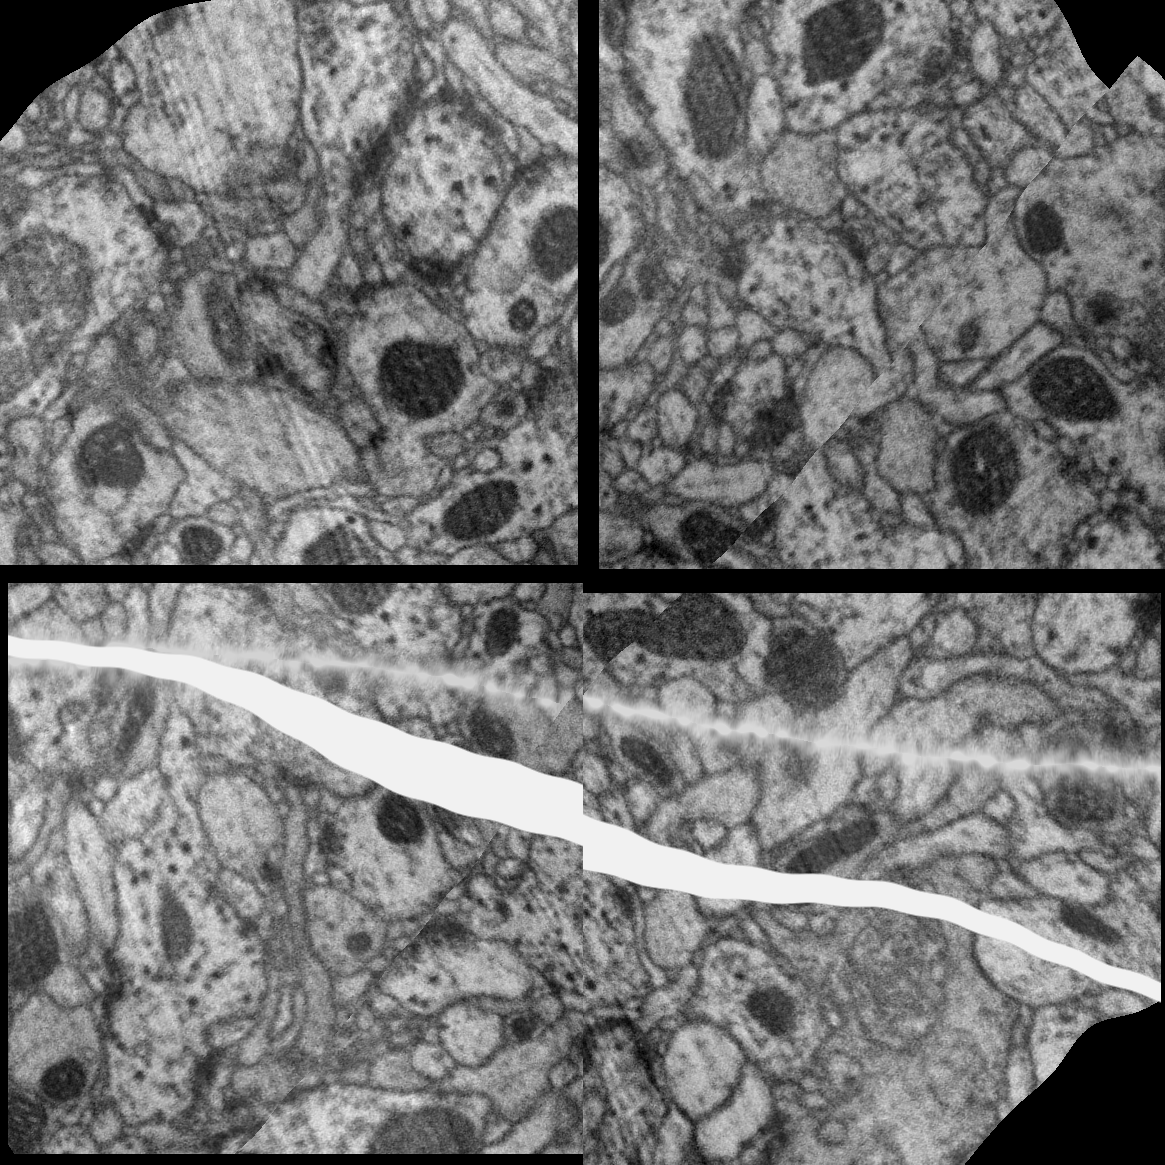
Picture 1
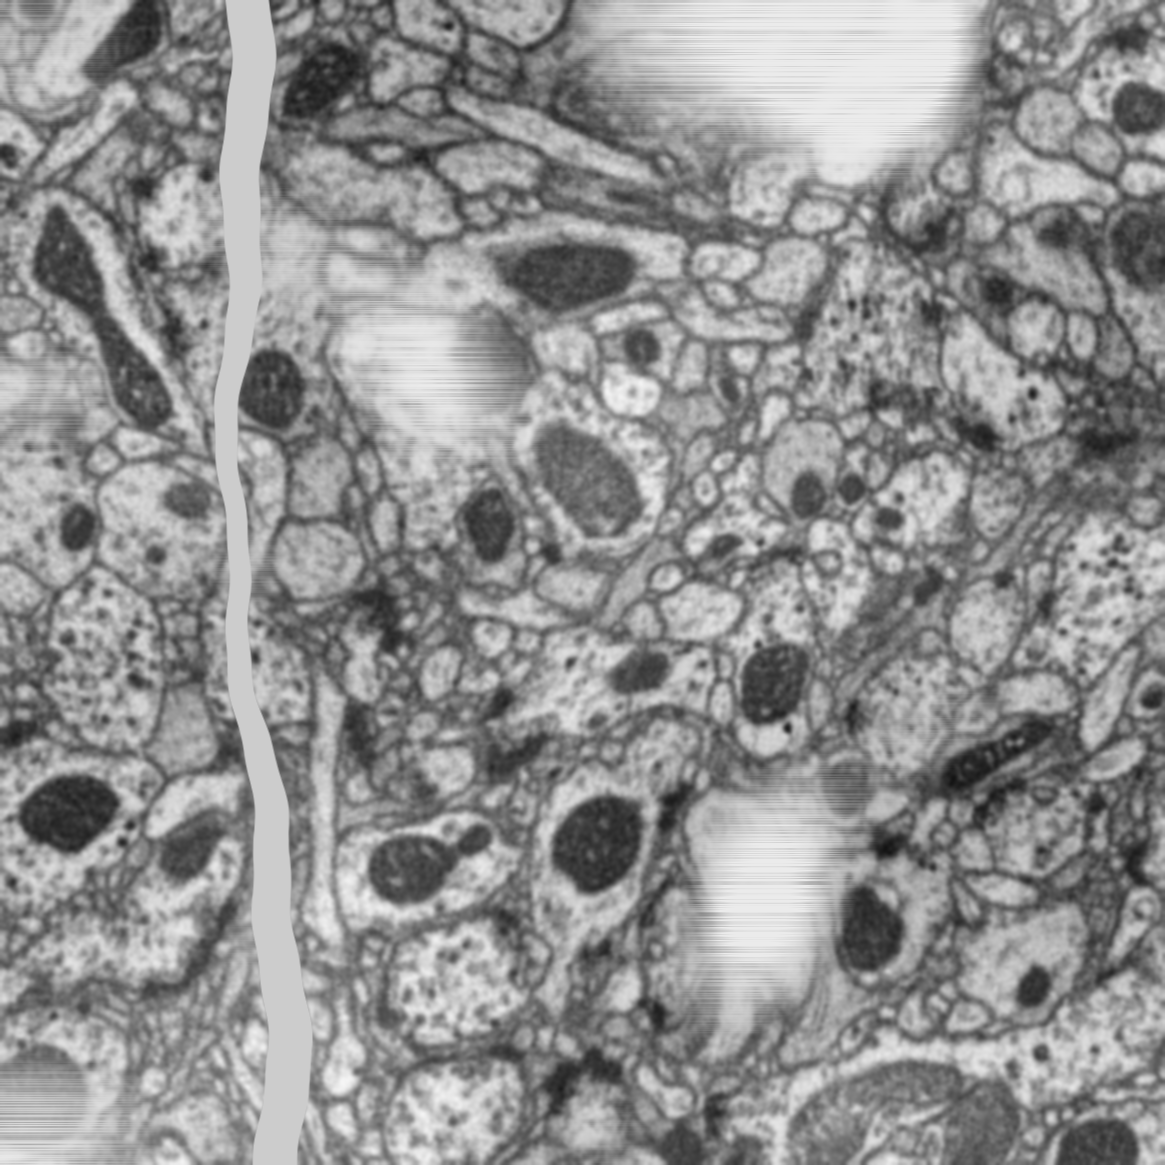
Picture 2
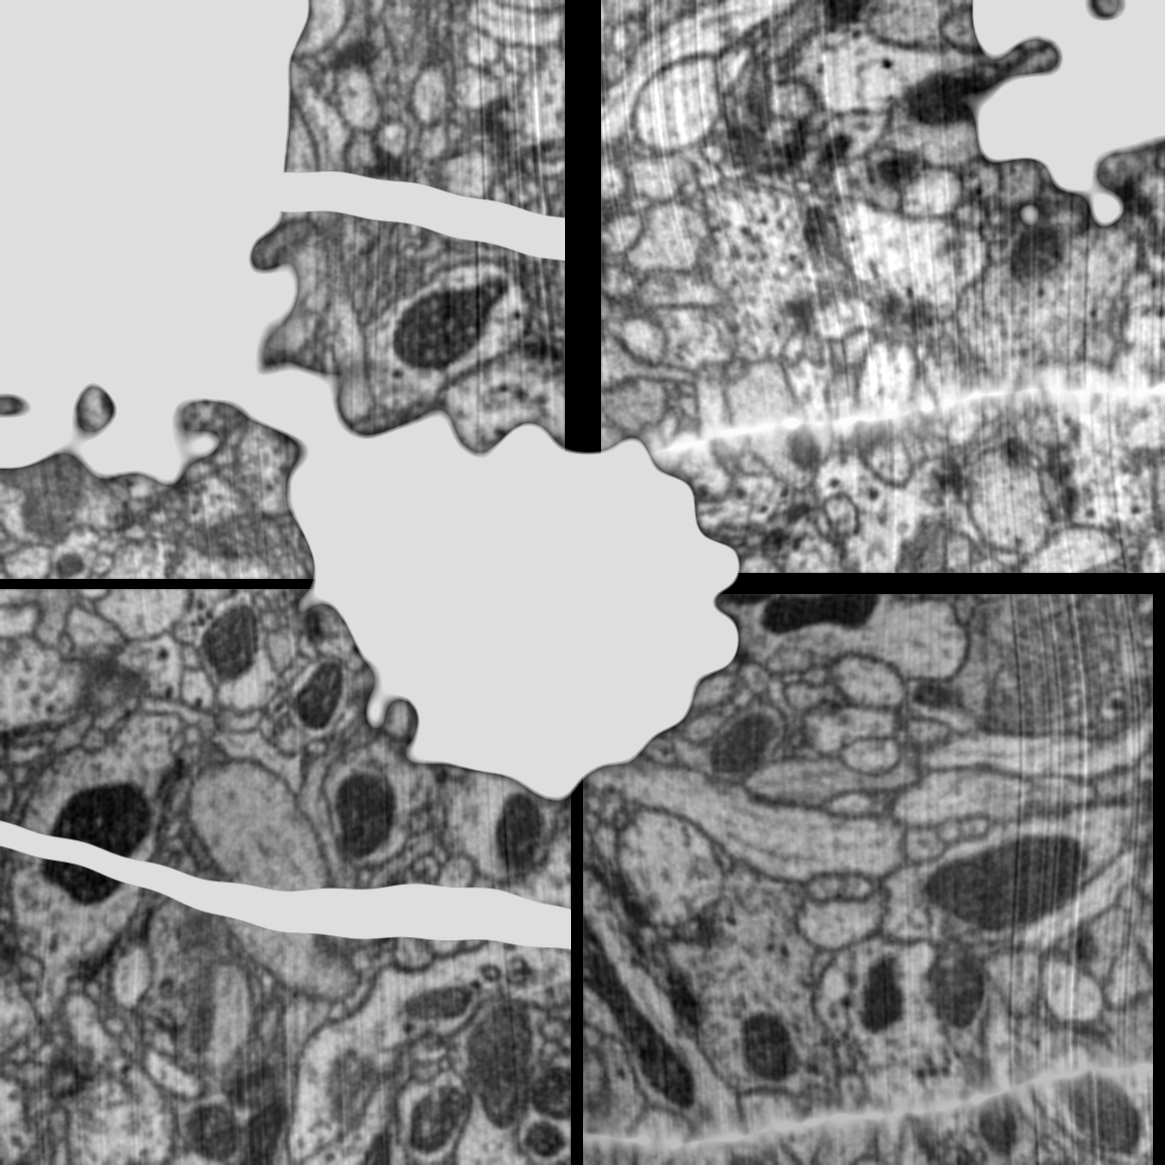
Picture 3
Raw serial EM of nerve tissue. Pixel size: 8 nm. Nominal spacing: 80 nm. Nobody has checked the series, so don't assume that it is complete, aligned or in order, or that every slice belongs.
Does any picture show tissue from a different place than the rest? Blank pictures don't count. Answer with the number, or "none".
none

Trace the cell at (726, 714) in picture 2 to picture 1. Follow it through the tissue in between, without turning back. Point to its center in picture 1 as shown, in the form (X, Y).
(389, 536)

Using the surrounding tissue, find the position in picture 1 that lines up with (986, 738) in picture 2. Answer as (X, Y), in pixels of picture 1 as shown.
(153, 718)

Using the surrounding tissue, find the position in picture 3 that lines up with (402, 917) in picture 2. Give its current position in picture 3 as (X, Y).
(438, 374)

